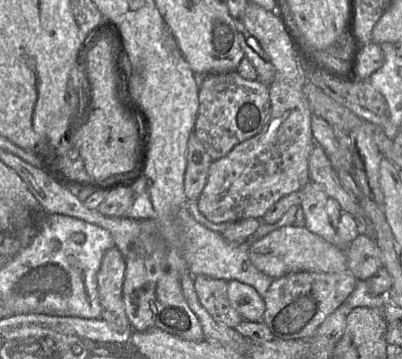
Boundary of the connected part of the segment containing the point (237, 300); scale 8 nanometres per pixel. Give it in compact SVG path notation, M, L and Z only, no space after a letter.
M236 280L227 281L227 296L231 306L246 321L262 321L264 298L250 285Z

